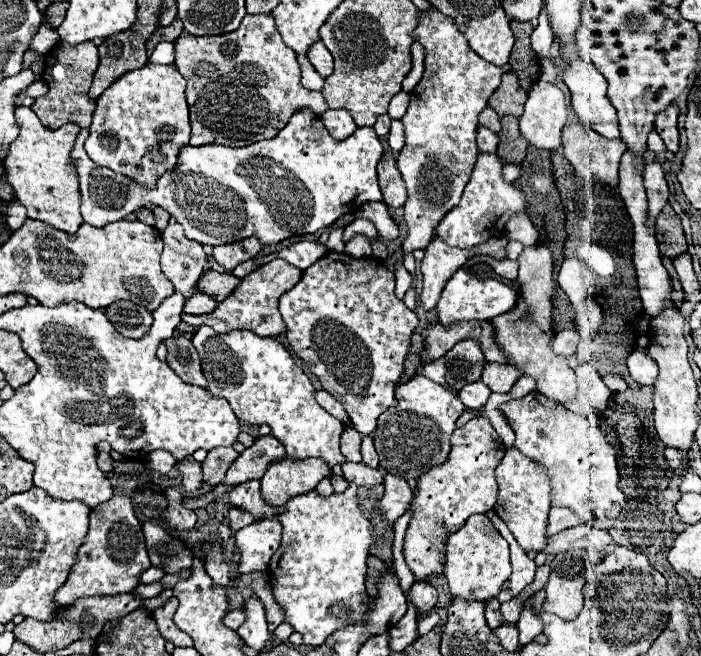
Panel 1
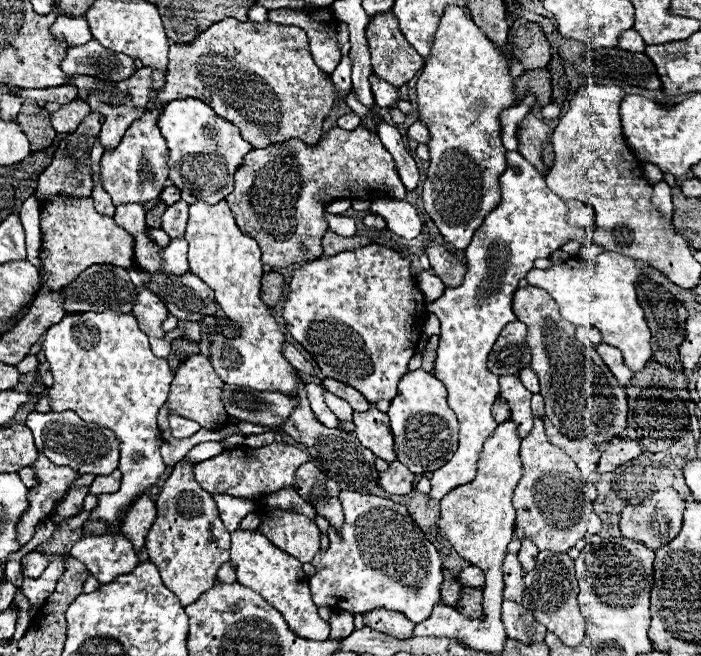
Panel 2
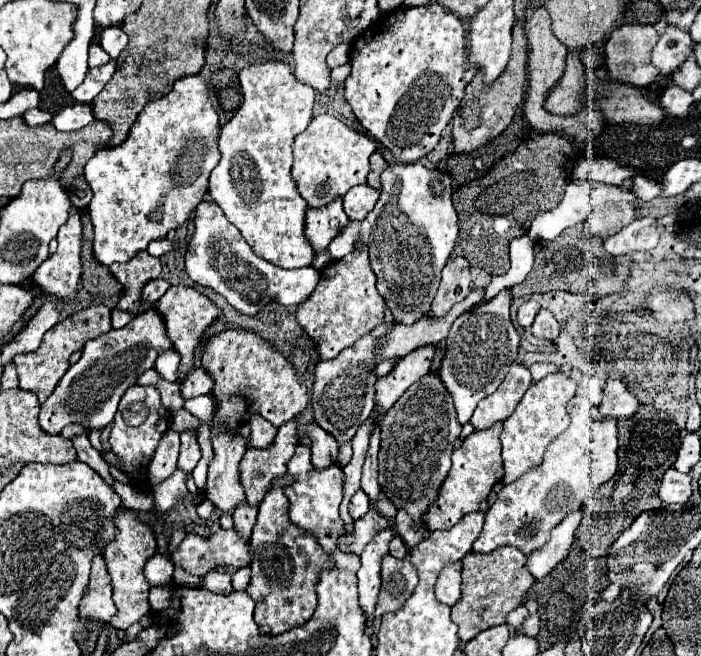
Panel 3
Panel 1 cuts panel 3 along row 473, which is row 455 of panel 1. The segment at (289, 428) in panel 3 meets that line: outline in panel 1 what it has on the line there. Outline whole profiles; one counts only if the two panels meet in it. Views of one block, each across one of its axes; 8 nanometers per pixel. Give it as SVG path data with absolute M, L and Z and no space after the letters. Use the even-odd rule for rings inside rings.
M260 436L254 442L254 446L246 448L238 456L238 460L234 460L234 464L228 468L222 484L218 484L214 490L210 490L208 494L202 494L198 498L186 498L184 504L192 510L206 508L206 504L222 498L222 494L226 494L234 486L248 482L248 480L260 480L270 464L284 460L284 458L286 458L286 452L284 452L282 444L278 440L274 440L274 436Z

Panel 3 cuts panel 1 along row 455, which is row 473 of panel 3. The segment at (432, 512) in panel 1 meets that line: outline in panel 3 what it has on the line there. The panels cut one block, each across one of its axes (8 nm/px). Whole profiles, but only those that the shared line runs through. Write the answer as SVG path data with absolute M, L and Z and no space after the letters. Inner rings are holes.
M496 422L494 426L486 430L476 430L472 432L460 448L454 450L452 454L452 470L446 476L446 482L430 510L422 516L426 526L430 530L448 530L452 528L464 514L476 512L480 500L484 500L492 486L498 484L504 476L504 464L502 464L502 444L500 444L500 432L502 432L502 422Z

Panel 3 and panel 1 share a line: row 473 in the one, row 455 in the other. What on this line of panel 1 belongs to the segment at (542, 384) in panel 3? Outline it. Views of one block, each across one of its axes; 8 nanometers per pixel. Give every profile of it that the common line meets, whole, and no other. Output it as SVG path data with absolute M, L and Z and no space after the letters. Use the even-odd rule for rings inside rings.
M510 446L506 448L506 454L496 468L496 480L498 480L498 500L494 510L508 524L510 532L514 534L514 538L524 550L536 552L536 554L544 552L548 542L546 522L548 522L548 512L552 508L550 476L538 462L530 460L520 450Z

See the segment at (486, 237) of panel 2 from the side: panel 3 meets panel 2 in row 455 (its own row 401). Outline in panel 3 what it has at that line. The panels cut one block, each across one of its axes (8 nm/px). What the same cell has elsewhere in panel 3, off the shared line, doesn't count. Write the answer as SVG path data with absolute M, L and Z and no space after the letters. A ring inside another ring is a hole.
M504 290L490 302L458 316L450 328L446 338L446 354L440 366L440 378L454 396L458 418L470 418L478 402L498 390L512 362L516 362L520 334L510 322L510 302L510 290Z

